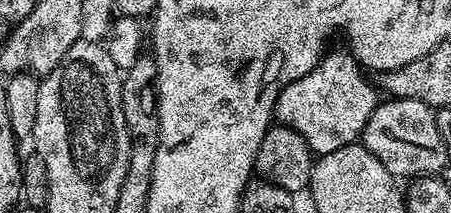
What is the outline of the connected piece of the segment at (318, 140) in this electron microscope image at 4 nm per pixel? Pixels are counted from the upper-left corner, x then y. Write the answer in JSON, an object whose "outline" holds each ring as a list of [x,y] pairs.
{"outline":[[[336,49],[333,53],[332,50],[325,52],[310,72],[302,75],[302,79],[290,83],[276,100],[275,120],[281,125],[298,131],[298,135],[306,139],[306,143],[316,155],[337,151],[339,148],[359,142],[366,123],[378,104],[378,96],[376,97],[378,89],[373,82],[373,86],[368,82],[369,74],[358,64],[351,52],[341,49]]]}

